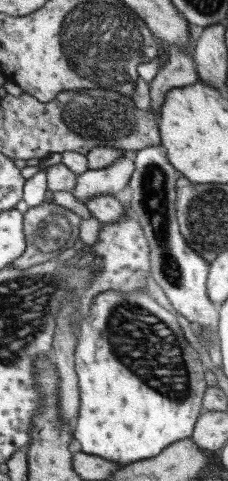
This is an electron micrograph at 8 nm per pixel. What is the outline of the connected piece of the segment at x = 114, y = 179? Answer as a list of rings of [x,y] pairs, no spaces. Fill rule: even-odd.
[[[124,153],[104,169],[87,170],[76,179],[73,195],[80,203],[97,195],[116,195],[122,191],[135,173],[133,153]]]

